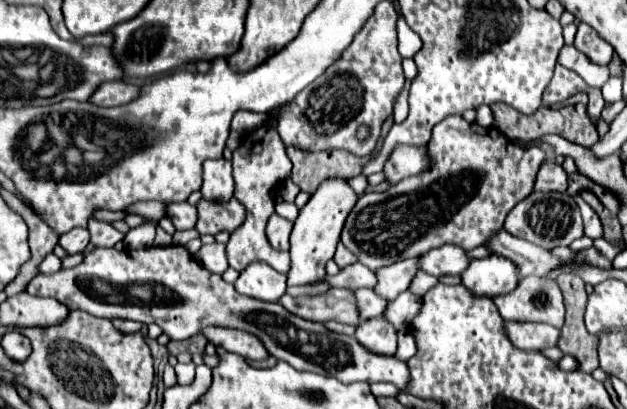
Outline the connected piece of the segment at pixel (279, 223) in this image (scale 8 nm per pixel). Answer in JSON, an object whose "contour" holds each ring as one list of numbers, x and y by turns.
{"contour":[[272,214,268,224,266,224,266,238,268,238,270,246,276,248,276,250,288,250,290,248,290,244,288,244,290,230,292,230,290,220,286,220,278,214]]}

